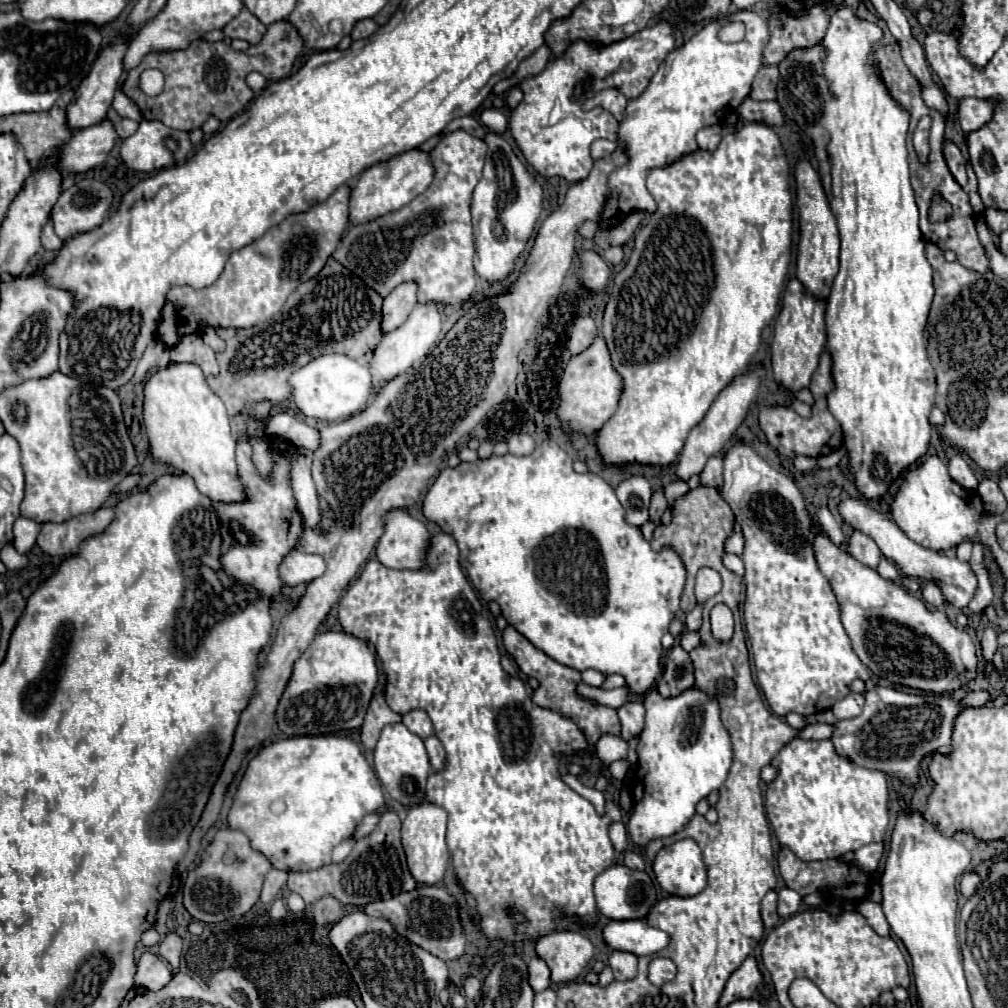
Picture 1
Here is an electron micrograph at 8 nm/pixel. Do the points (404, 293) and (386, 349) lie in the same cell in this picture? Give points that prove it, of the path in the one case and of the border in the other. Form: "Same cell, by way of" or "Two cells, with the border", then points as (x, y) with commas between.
Two cells, with the border (382, 335), (393, 332), (400, 325), (403, 325), (418, 303)

